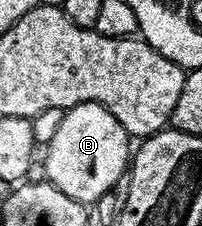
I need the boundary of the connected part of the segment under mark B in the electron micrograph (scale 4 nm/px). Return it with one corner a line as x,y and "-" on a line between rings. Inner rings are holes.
82,102
65,112
54,139
46,146
42,160
48,172
47,180
70,199
91,203
118,183
130,165
129,133
111,111
98,102

